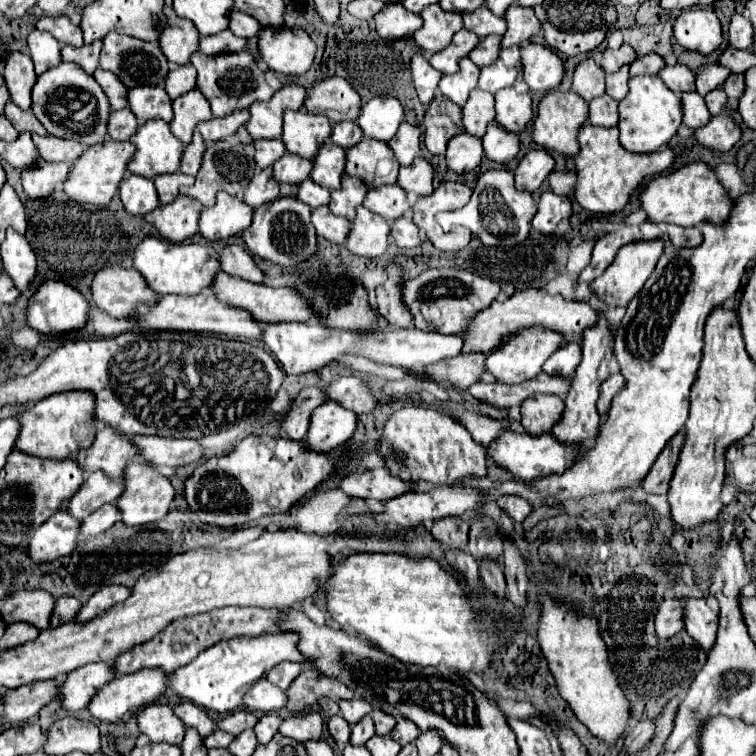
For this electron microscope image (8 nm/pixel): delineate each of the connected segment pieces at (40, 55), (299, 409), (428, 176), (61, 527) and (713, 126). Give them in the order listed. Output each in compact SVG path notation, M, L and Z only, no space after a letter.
M36 29L28 35L28 49L30 49L30 57L34 59L34 67L36 67L38 75L42 75L44 71L54 69L62 63L60 43L44 31Z
M316 387L302 389L298 397L292 401L284 421L282 421L282 431L286 433L288 439L292 441L302 441L304 435L308 433L308 417L310 413L324 403L324 391Z
M416 157L412 165L400 167L398 185L408 193L416 193L416 195L424 197L434 191L432 189L432 175L434 175L432 165L426 159Z
M66 509L56 511L52 519L48 519L34 531L26 553L34 563L48 563L58 557L70 555L76 547L78 533L80 521L68 515Z
M716 115L708 125L696 129L694 137L700 145L712 151L730 151L740 141L740 127L728 115Z

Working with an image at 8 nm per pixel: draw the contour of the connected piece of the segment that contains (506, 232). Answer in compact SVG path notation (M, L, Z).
M492 169L480 175L478 185L472 193L470 203L462 209L448 213L450 225L464 225L468 227L474 237L478 237L484 245L516 245L530 235L532 217L536 215L536 205L530 193L518 191L514 187L514 173L508 169Z

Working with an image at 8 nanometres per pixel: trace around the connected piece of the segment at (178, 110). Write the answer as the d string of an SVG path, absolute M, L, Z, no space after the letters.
M198 89L188 91L188 95L182 95L180 99L174 99L174 119L170 123L170 131L184 143L188 145L192 141L192 133L200 121L212 119L210 103Z

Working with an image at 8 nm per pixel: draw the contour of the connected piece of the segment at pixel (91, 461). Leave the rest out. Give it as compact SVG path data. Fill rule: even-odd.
M98 427L94 443L78 453L78 465L86 471L104 471L110 479L118 479L124 475L124 467L136 455L136 447L128 443L126 435L118 435L112 427Z

